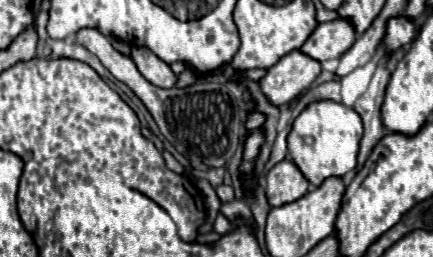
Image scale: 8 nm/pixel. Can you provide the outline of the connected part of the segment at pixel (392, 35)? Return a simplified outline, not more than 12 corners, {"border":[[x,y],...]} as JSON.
{"border":[[388,21],[384,45],[400,49],[416,35],[414,21]]}

